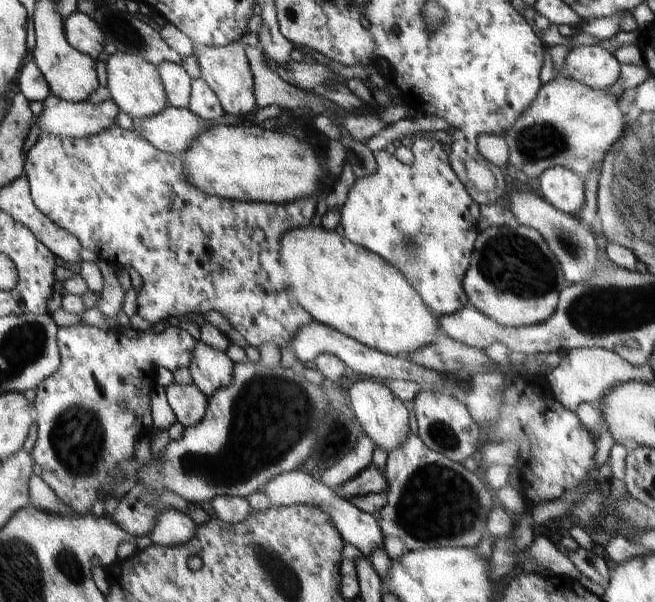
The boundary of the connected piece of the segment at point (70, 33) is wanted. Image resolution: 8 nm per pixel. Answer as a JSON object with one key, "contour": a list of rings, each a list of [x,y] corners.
{"contour":[[[76,10],[64,18],[63,27],[68,44],[96,61],[107,40],[100,25],[83,12]]]}

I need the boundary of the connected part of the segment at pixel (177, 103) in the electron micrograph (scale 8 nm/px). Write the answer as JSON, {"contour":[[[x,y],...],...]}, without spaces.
{"contour":[[[161,62],[157,66],[168,102],[173,107],[188,109],[192,79],[182,65]]]}

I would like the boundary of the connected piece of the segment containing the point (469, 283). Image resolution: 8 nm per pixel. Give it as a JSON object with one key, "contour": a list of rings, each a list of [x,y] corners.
{"contour":[[[520,224],[514,228],[499,226],[481,231],[462,281],[469,304],[505,327],[546,322],[555,313],[561,290],[566,287],[561,264],[542,235]]]}

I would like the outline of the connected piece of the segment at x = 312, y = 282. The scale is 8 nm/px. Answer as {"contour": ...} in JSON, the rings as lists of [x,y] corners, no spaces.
{"contour":[[[322,226],[290,229],[281,238],[279,253],[292,294],[313,320],[335,328],[368,348],[385,355],[408,356],[434,342],[442,333],[437,323],[438,316],[422,302],[420,295],[394,265],[338,235],[335,230],[329,231]]]}

